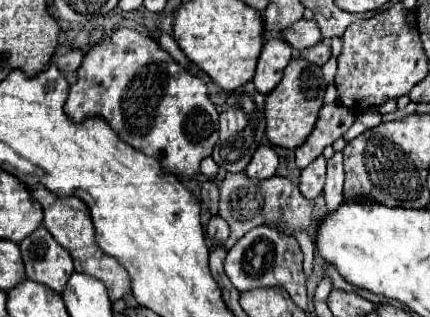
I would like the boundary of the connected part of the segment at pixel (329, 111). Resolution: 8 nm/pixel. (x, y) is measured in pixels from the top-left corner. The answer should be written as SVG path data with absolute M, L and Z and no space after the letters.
M339 102L323 106L319 110L319 118L315 122L313 132L295 152L297 166L305 168L309 162L313 162L323 152L323 148L333 144L337 138L341 138L351 128L353 122L355 122L355 116Z

